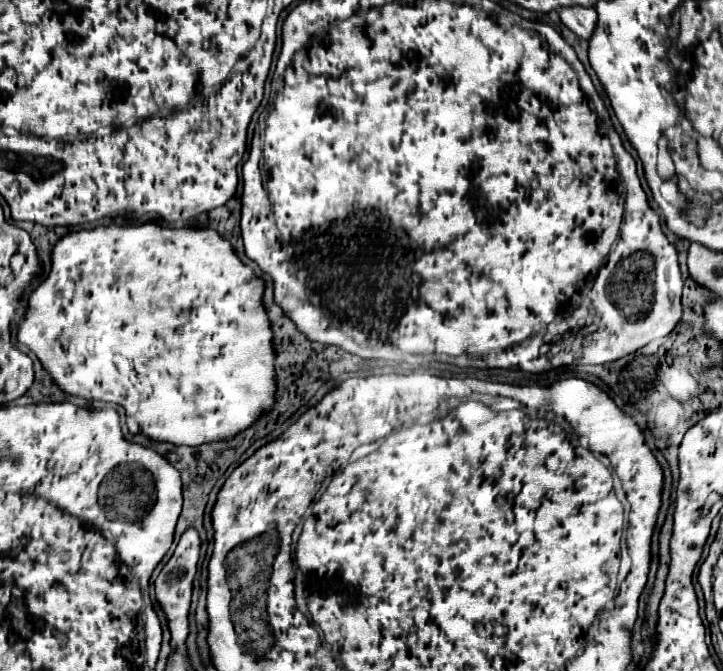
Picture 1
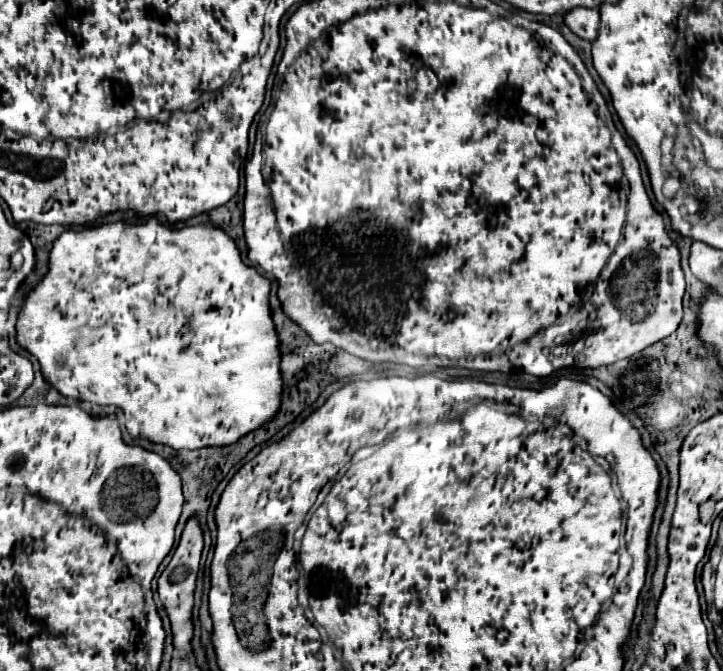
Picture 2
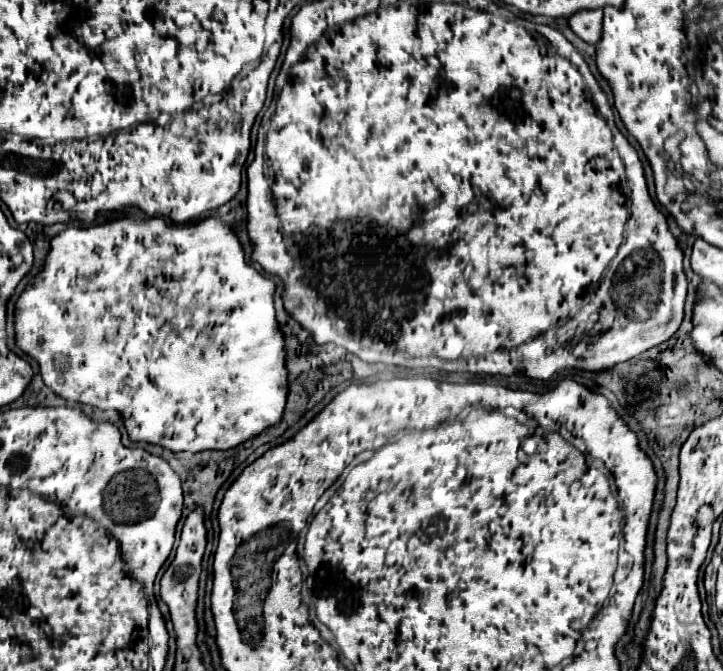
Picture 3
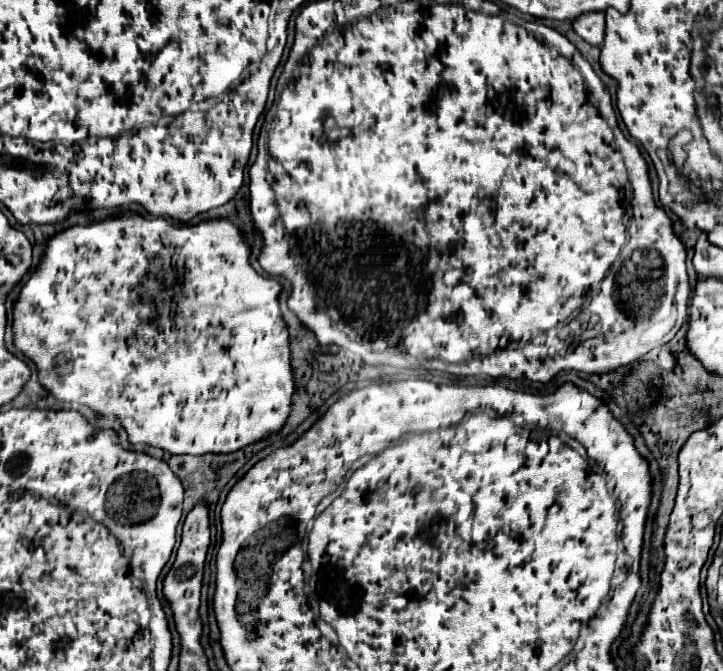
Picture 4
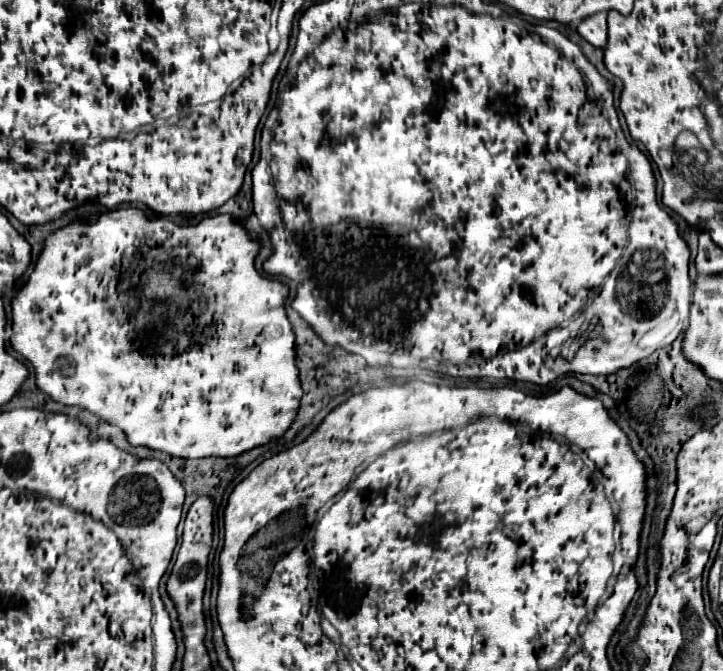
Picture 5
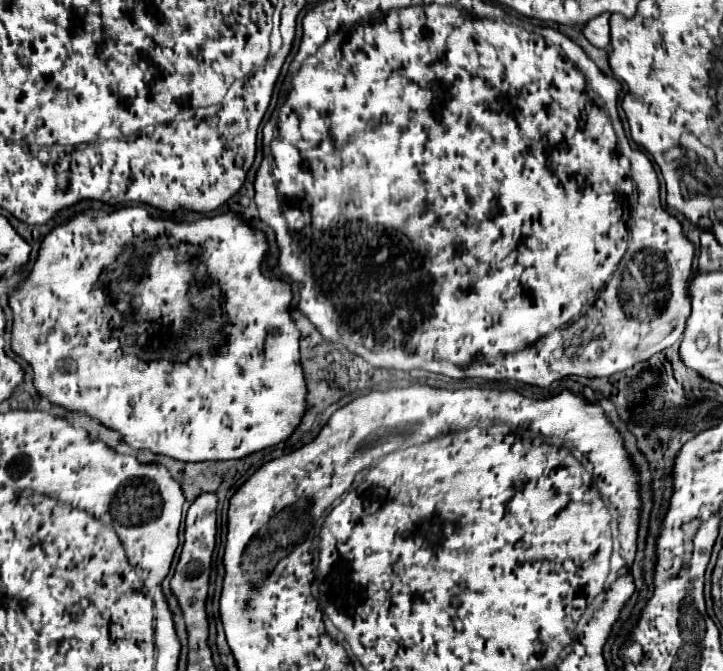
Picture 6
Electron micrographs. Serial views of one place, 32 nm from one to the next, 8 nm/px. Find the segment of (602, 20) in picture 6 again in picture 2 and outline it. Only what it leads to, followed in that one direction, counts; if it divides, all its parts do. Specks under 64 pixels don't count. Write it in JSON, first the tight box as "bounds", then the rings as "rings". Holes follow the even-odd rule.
{"bounds":[564,8,600,42],"rings":[[[576,8],[564,16],[564,22],[576,36],[580,36],[582,40],[594,42],[598,36],[598,28],[600,28],[600,10]]]}

